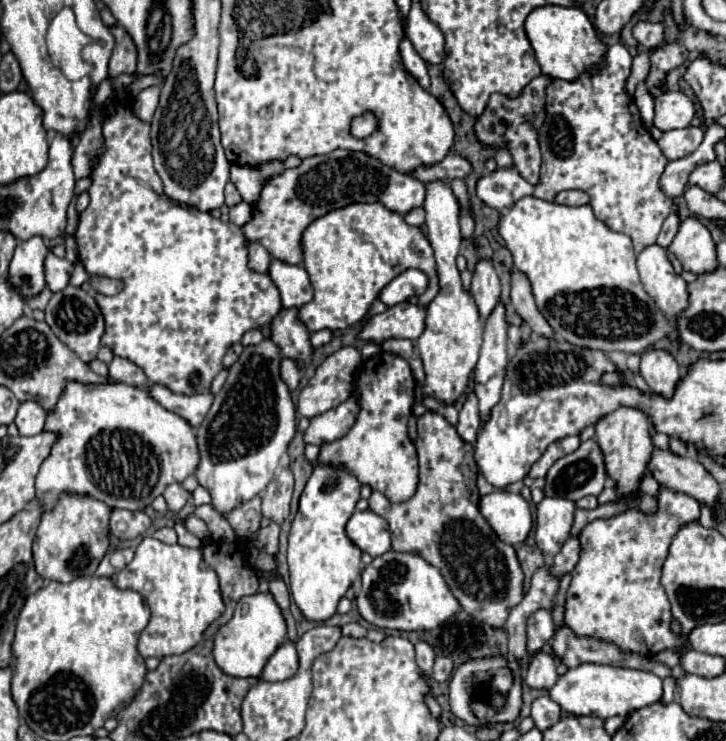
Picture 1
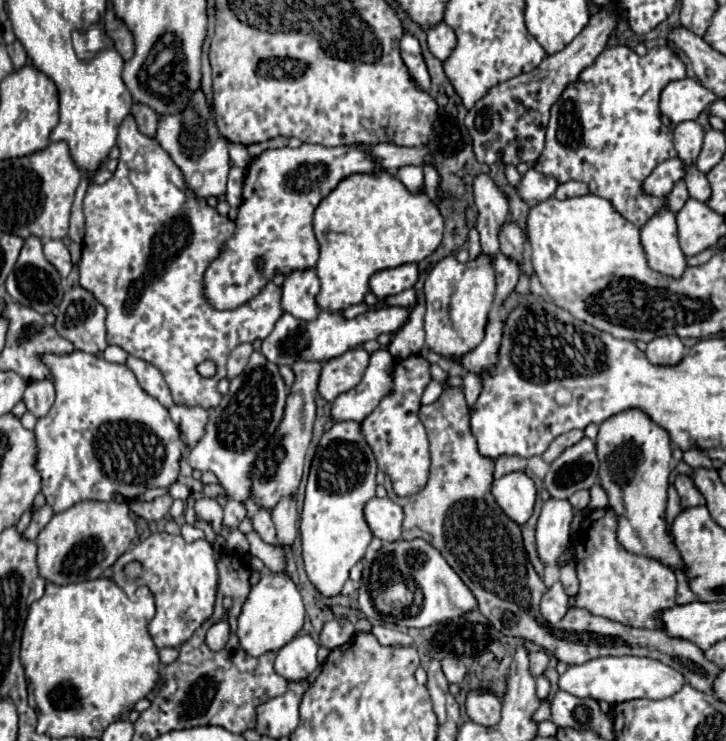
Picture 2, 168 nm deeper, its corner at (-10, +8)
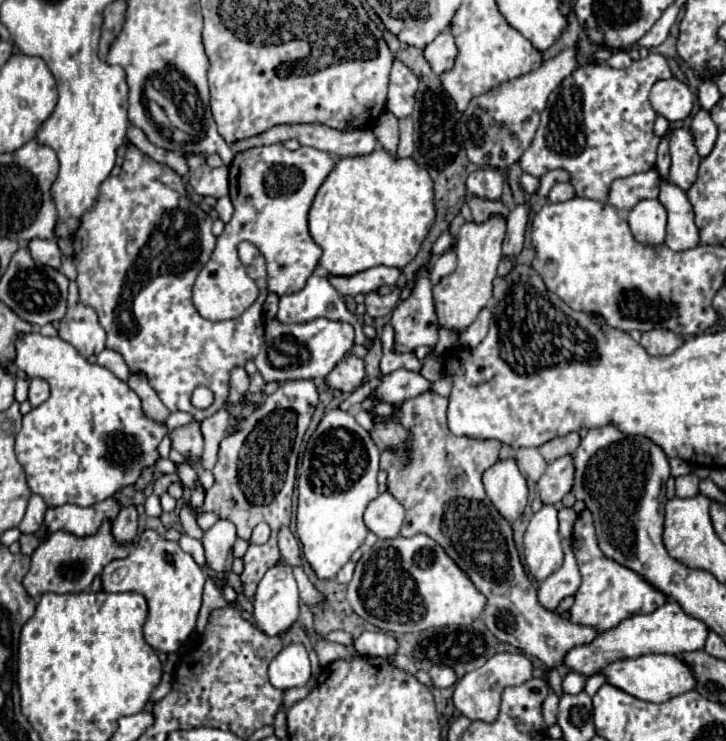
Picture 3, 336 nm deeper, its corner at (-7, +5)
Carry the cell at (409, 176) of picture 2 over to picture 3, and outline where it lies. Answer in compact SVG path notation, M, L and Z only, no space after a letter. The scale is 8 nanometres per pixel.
M385 111L385 115L381 115L381 123L377 123L377 127L373 127L373 133L379 139L379 145L383 151L387 151L389 155L397 157L397 145L399 145L399 121L393 113Z

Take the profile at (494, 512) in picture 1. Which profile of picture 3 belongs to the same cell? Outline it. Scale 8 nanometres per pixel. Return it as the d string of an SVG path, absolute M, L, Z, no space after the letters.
M513 459L497 461L489 467L483 475L483 485L491 503L509 523L521 517L527 505L527 483Z

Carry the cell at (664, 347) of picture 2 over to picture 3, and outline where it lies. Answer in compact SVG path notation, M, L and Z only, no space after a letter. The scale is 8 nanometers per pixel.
M649 331L641 337L641 345L649 355L669 355L679 347L679 337L673 331Z

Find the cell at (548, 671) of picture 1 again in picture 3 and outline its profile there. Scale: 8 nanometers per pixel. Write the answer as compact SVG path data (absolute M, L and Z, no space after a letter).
M497 653L493 655L483 667L467 673L461 677L455 685L453 693L453 703L455 709L469 717L471 721L483 721L483 723L493 723L499 713L499 703L501 703L501 691L505 683L525 683L533 677L533 663L529 661L527 655L523 653Z

